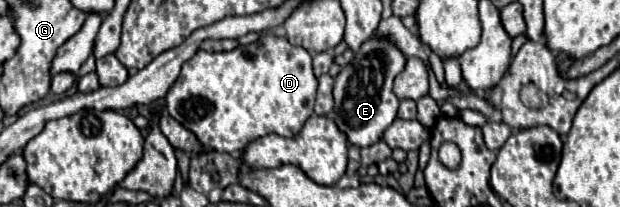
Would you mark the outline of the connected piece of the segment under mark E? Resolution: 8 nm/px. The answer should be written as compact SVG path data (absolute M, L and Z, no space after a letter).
M374 35L368 39L358 53L354 53L354 59L342 67L342 71L336 77L334 83L334 111L332 119L340 127L340 131L346 133L348 141L358 147L368 147L382 139L382 133L390 123L396 119L398 111L398 97L392 91L392 81L398 73L402 73L406 67L406 55L388 39Z

